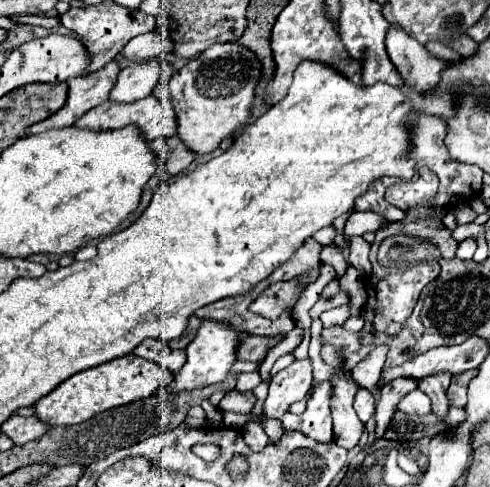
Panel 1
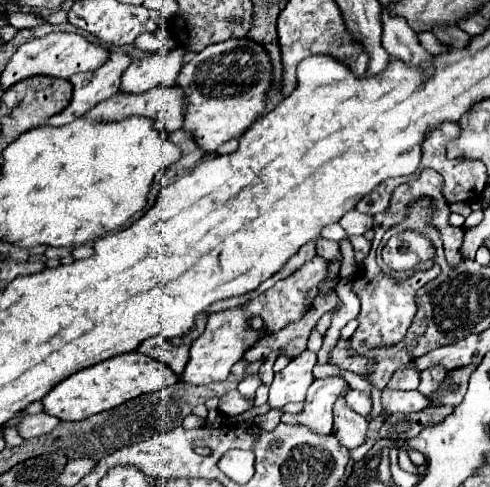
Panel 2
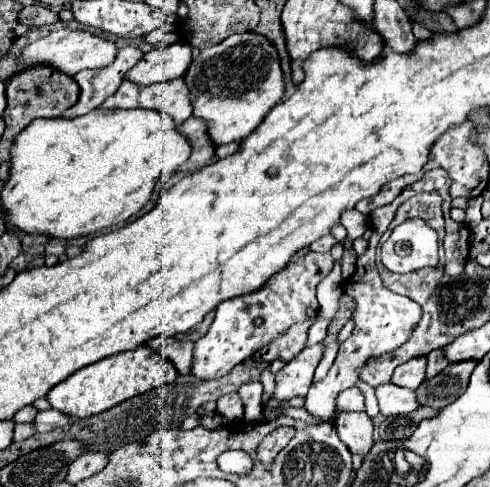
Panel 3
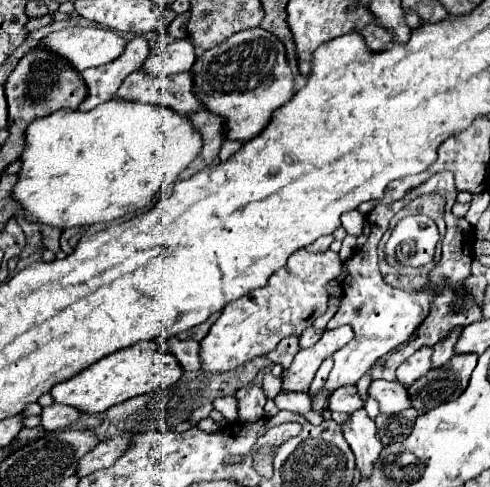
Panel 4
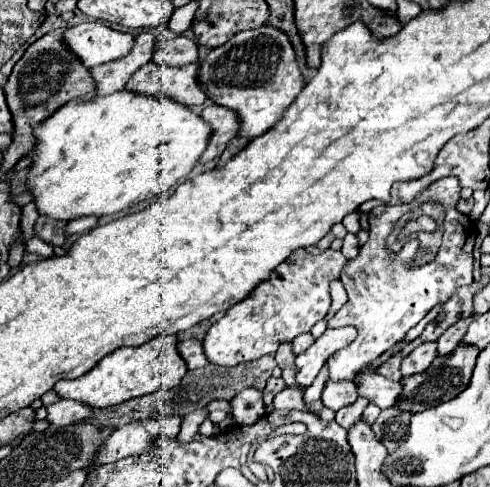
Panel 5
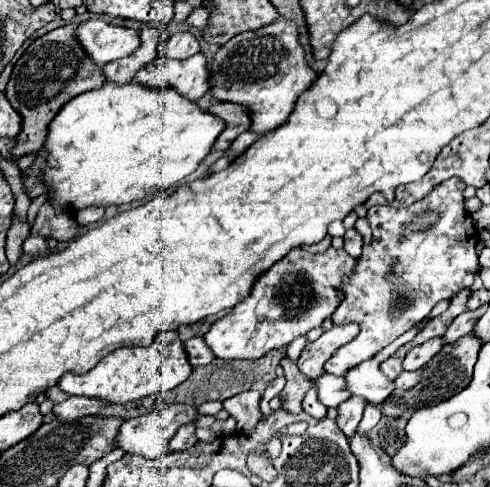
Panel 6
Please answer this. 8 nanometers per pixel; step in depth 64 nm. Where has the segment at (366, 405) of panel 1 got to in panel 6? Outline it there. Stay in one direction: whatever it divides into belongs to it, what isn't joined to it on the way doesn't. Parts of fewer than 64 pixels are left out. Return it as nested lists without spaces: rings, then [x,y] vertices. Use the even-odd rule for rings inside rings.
[[[322,374],[320,380],[316,380],[318,386],[318,398],[326,408],[338,408],[344,400],[348,400],[352,394],[346,388],[346,380],[332,376],[332,374]]]

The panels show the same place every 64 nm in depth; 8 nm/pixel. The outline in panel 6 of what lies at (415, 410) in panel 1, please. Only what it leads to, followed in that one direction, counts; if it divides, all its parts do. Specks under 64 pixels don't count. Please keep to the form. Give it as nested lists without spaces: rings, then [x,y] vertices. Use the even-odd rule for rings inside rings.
[[[427,317],[420,321],[417,326],[398,337],[394,342],[382,349],[372,360],[366,360],[362,364],[358,364],[356,368],[352,368],[352,372],[348,372],[348,376],[344,376],[348,380],[348,390],[354,396],[364,398],[370,404],[384,404],[388,400],[388,396],[394,392],[394,382],[390,382],[382,372],[380,372],[380,362],[386,360],[388,356],[393,355],[401,346],[411,341],[420,328],[428,324],[430,319]]]

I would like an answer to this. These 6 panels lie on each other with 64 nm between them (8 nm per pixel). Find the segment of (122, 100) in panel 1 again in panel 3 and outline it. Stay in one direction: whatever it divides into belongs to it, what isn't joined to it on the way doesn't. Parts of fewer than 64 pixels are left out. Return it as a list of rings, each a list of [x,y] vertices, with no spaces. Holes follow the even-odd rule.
[[[176,42],[168,48],[154,48],[152,52],[144,54],[140,64],[132,66],[132,70],[126,72],[126,80],[138,86],[170,82],[184,76],[188,62],[192,62],[192,50],[184,42]]]

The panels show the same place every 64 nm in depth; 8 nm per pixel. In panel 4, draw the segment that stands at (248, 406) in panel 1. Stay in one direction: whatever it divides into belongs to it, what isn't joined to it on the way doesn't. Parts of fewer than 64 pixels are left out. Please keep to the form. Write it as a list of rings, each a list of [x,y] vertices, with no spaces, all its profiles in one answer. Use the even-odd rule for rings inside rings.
[[[222,396],[214,400],[214,408],[228,420],[228,422],[236,422],[238,420],[238,406],[236,406],[236,398],[234,396]]]

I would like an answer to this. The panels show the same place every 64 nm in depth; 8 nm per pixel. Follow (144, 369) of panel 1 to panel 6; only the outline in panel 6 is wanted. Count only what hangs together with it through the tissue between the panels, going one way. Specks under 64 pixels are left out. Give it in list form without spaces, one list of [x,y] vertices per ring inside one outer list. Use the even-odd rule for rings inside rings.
[[[162,332],[146,348],[138,348],[138,346],[118,348],[116,352],[104,356],[104,360],[96,364],[90,372],[82,376],[72,376],[72,374],[62,376],[58,388],[70,396],[88,396],[108,404],[124,404],[162,390],[172,390],[178,384],[182,384],[190,376],[190,372],[192,366],[188,364],[178,332]]]

